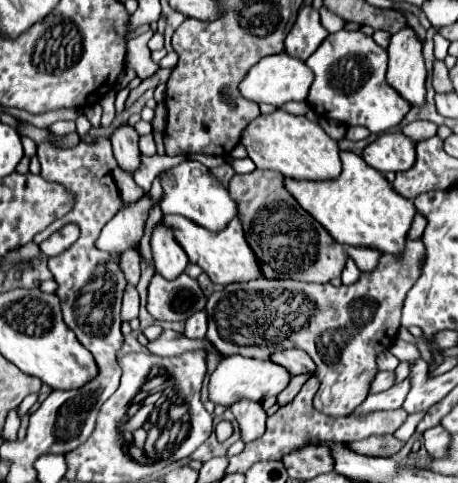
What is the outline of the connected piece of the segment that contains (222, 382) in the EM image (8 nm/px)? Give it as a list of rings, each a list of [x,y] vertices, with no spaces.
[[[229,355],[229,357],[223,357],[217,369],[211,373],[209,399],[215,405],[223,405],[225,409],[229,409],[233,403],[241,399],[261,403],[269,397],[277,397],[289,385],[289,381],[291,381],[291,373],[273,361],[261,361],[261,359],[251,359],[243,355]]]

